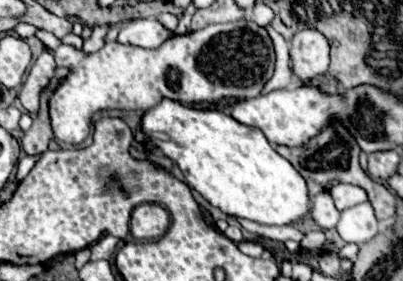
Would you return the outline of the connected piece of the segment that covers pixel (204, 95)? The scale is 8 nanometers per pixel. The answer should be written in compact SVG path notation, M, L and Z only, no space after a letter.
M242 19L236 23L220 23L220 25L208 25L200 31L192 31L186 35L174 35L166 39L156 49L142 49L134 45L120 45L120 43L106 43L96 53L84 53L82 49L76 49L72 45L60 45L56 51L56 65L62 65L68 69L68 75L60 81L54 95L50 97L50 121L52 131L56 139L78 145L78 141L84 141L90 133L92 115L100 109L140 109L146 111L154 105L158 105L164 97L180 101L184 105L188 103L214 103L224 97L236 97L236 99L248 99L258 97L266 81L274 73L274 47L272 39L266 33L264 27Z

